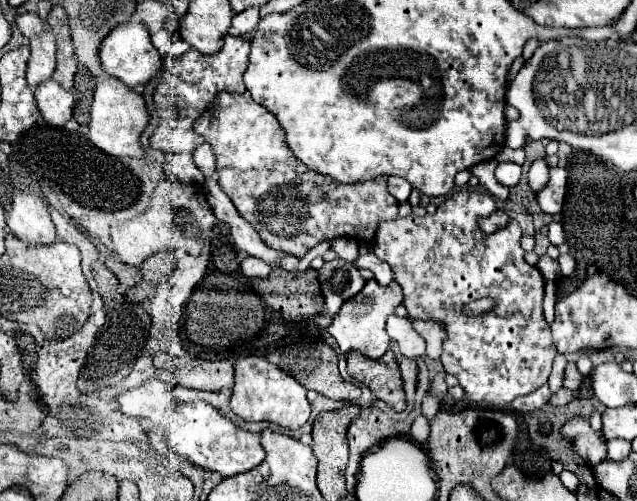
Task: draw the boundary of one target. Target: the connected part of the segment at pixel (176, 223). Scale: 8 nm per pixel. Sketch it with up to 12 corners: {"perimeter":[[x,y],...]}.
{"perimeter":[[169,176],[147,212],[113,224],[125,264],[199,256],[217,218],[199,184]]}

